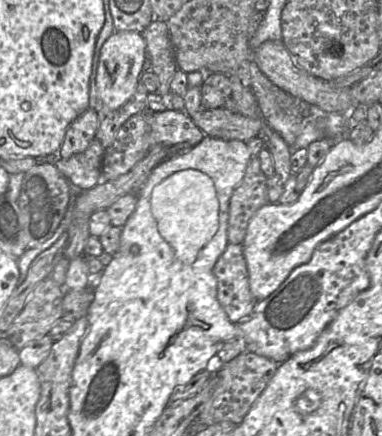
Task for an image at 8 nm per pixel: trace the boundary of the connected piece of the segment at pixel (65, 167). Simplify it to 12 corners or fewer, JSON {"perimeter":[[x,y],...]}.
{"perimeter":[[94,138],[85,151],[55,165],[72,185],[101,181],[105,152]]}

